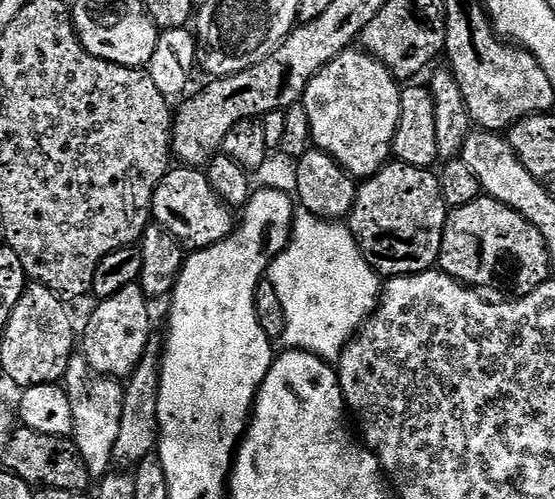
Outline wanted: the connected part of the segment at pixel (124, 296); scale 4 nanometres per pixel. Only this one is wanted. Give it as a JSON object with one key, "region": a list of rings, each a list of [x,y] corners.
{"region":[[[140,284],[128,285],[111,297],[100,300],[83,335],[82,354],[93,372],[114,379],[132,376],[153,336],[149,299]]]}

